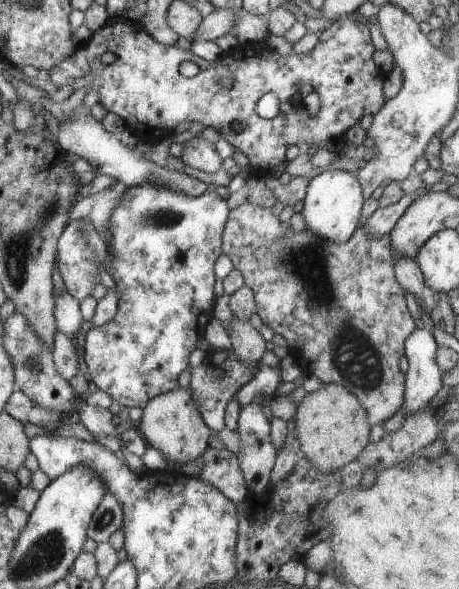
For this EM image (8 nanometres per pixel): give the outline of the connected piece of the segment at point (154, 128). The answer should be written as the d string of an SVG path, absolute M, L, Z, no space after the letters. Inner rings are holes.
M122 16L110 17L102 28L92 31L88 42L78 44L78 47L68 56L62 58L50 73L51 81L60 88L86 88L98 92L98 103L106 111L112 112L123 119L125 127L143 143L155 144L161 139L175 133L178 124L198 122L204 127L218 130L226 142L243 152L249 159L248 167L255 172L255 178L264 179L272 168L282 164L289 146L307 142L309 146L326 149L326 142L344 140L345 133L366 115L374 115L386 102L383 94L384 74L373 62L375 48L373 46L370 28L364 23L349 19L348 16L338 18L320 35L320 42L308 53L288 56L277 55L269 46L263 43L239 44L230 51L224 52L220 60L207 62L178 46L164 46L156 42L138 22L125 20ZM105 52L112 52L116 60L112 64L104 64L100 58ZM184 62L193 62L199 67L199 72L192 78L186 78L179 71ZM232 74L232 84L228 88L220 88L224 76ZM309 84L321 99L321 108L316 116L310 116L306 110L296 111L296 106L302 104L298 85ZM272 92L280 100L280 113L272 120L260 118L256 113L256 104L264 96Z

